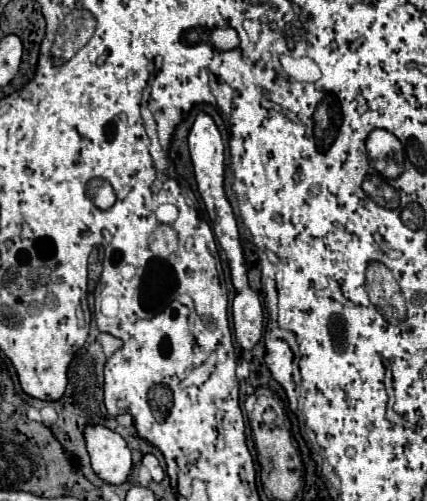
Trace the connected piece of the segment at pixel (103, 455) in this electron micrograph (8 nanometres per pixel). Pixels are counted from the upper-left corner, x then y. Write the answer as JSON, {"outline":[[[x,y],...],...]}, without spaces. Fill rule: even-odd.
{"outline":[[[101,424],[85,426],[85,444],[95,474],[109,484],[123,484],[131,470],[131,450],[127,442]]]}

